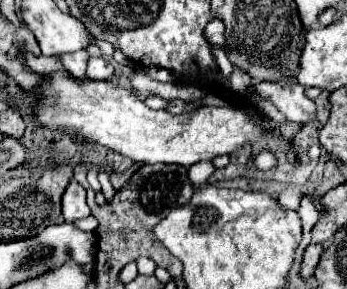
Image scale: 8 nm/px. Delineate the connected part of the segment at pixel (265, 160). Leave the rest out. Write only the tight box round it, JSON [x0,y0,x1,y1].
[255,150,277,170]

